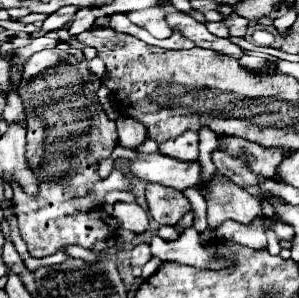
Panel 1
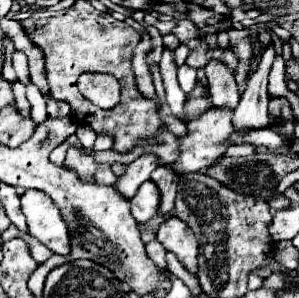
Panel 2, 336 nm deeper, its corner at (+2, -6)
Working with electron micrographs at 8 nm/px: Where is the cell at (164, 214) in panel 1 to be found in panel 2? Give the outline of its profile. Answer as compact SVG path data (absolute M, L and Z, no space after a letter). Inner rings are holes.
M168 216L166 222L160 224L158 232L156 232L156 238L158 242L174 252L178 256L178 260L190 270L190 272L196 272L196 254L198 254L198 242L192 234L192 230L182 222L178 220L176 216Z

